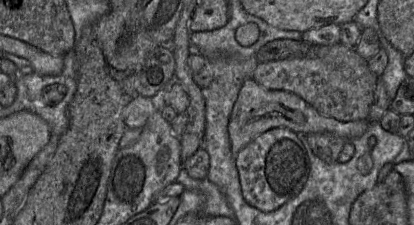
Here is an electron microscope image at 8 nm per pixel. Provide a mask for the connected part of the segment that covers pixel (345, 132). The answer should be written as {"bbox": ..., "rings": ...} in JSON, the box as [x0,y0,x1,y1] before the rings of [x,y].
{"bbox":[228,78,369,156],"rings":[[[253,78],[246,80],[239,92],[231,112],[228,134],[234,156],[260,134],[272,129],[285,127],[295,133],[328,132],[351,141],[364,134],[369,120],[342,122],[319,113],[298,95],[283,90],[268,90],[259,85]]]}

